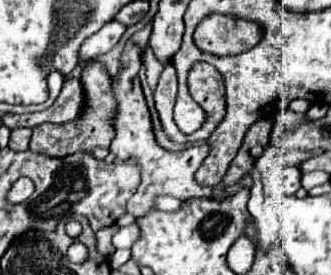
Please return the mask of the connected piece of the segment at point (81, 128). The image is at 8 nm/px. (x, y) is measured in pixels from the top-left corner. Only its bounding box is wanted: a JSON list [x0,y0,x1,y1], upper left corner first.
[30,59,116,157]

